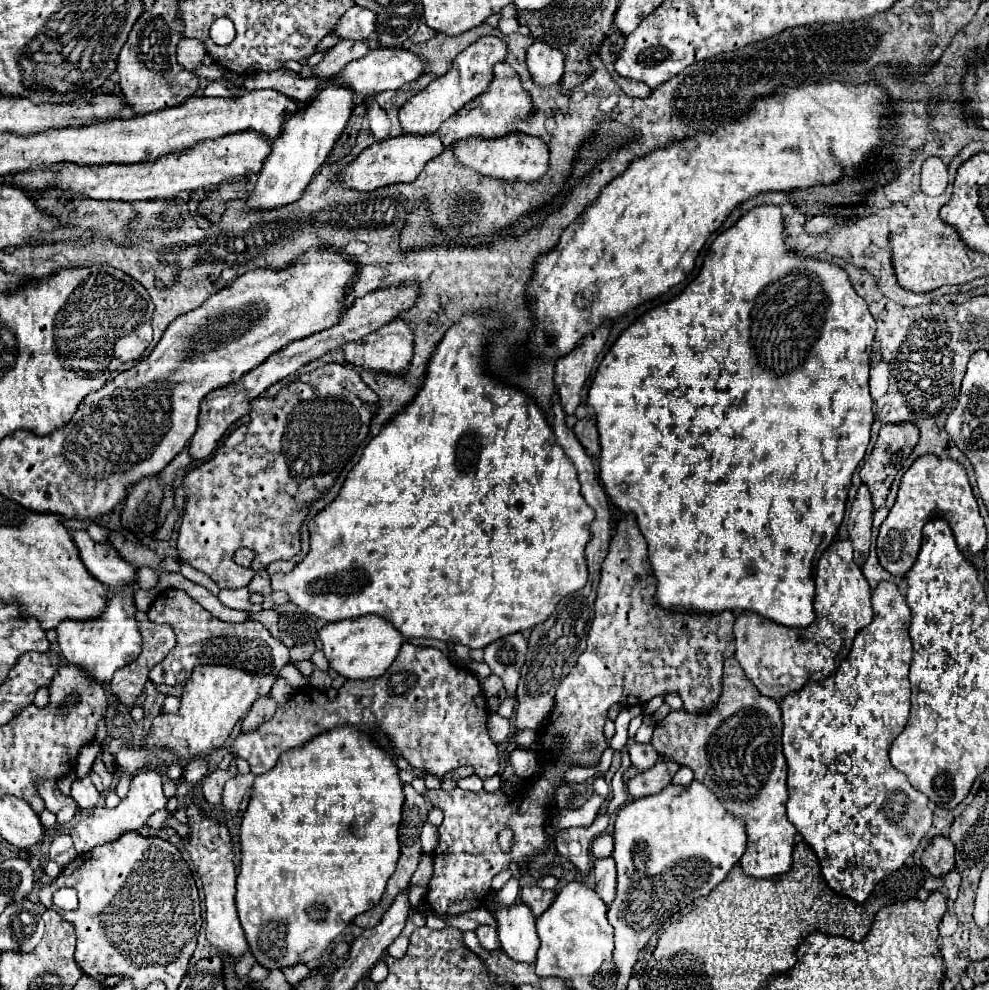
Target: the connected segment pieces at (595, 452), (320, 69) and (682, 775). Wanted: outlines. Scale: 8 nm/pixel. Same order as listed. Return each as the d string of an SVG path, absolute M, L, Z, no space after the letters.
M583 418L575 424L573 428L577 440L583 444L583 448L587 450L589 456L599 456L599 434L595 428L595 420L593 418Z
M339 40L315 68L303 66L301 72L305 72L305 76L309 76L309 72L313 72L321 78L331 78L331 76L339 74L349 62L359 60L367 52L369 52L367 40Z
M681 766L681 768L677 770L677 774L673 776L673 780L671 780L671 782L673 782L675 786L687 786L691 780L693 780L693 772L691 772L689 768Z

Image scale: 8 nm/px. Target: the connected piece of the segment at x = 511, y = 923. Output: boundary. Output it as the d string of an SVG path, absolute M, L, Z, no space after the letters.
M515 904L509 910L493 912L499 922L499 940L503 952L515 962L537 962L539 936L535 930L535 916L529 906Z

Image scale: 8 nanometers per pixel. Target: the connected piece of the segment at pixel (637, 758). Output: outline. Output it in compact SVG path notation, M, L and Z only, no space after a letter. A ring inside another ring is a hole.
M631 744L629 756L631 756L631 764L641 772L649 770L659 760L659 754L655 752L655 748L651 744Z

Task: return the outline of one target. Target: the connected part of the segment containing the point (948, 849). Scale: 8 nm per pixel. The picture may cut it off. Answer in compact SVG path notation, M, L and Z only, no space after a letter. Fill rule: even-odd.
M935 836L921 856L923 866L931 872L931 876L945 876L955 868L955 846L945 836Z

